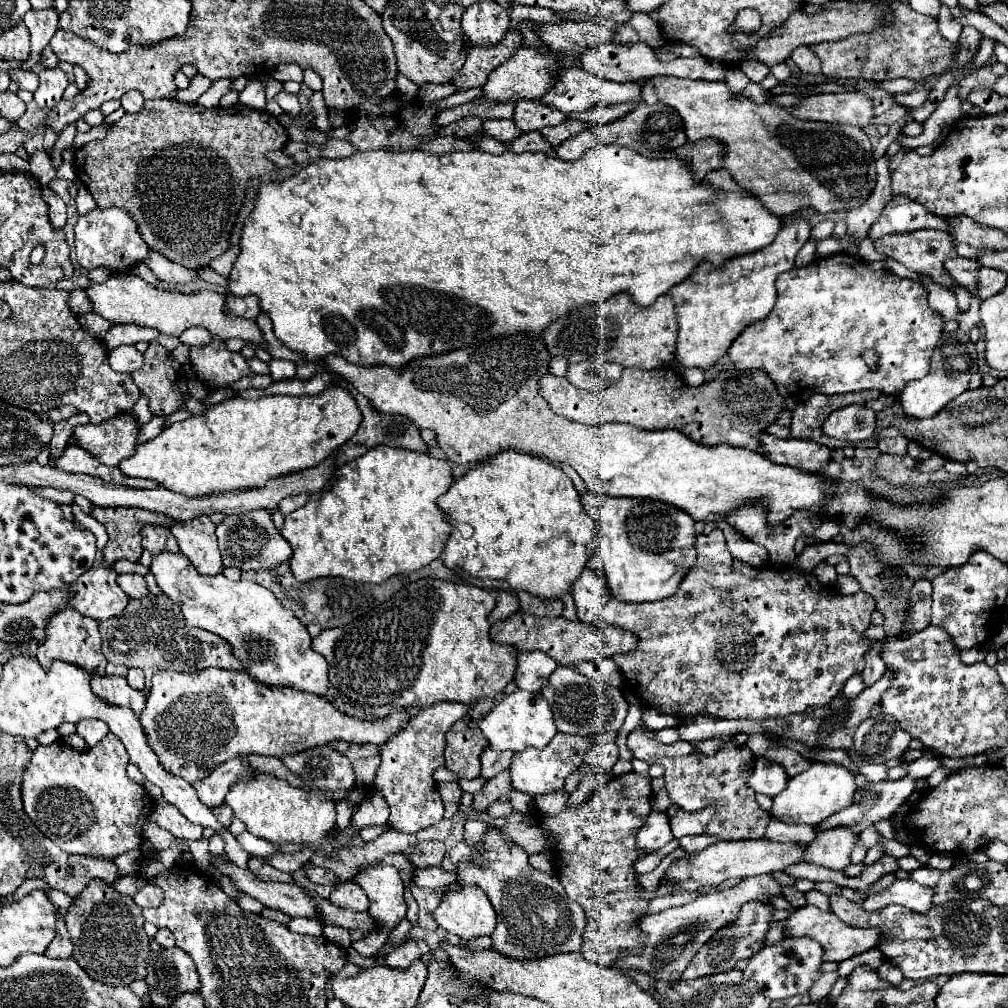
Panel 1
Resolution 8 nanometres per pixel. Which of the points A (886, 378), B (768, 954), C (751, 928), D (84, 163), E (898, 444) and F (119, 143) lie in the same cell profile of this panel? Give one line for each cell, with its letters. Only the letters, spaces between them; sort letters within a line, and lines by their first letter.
A
B
C
D F
E

